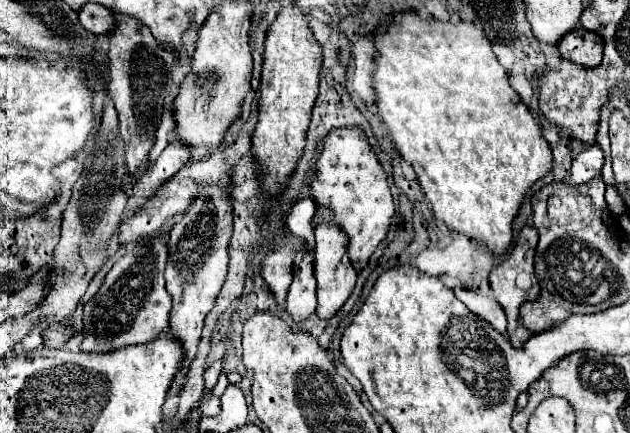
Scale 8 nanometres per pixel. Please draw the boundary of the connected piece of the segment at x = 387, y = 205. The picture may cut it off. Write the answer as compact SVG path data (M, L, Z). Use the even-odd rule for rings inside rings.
M358 127L336 129L324 139L316 159L316 177L310 183L310 191L312 199L320 205L314 225L318 221L336 221L350 237L348 253L352 265L358 271L364 269L378 243L386 237L394 215L394 201L386 183L386 173L382 171L376 155L370 151L366 135Z

